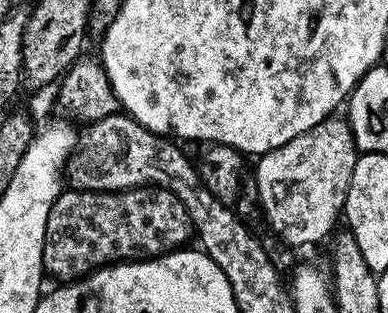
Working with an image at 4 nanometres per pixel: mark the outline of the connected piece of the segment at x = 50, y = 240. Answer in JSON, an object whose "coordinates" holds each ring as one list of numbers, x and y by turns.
{"coordinates":[[140,187,122,193,85,193,82,191,63,191,49,211,45,227,45,247,43,248,43,272,48,278,56,277,56,282,78,281,94,269,112,263,122,263,132,259,161,257,186,246,193,237,191,216,185,207,168,189]]}

